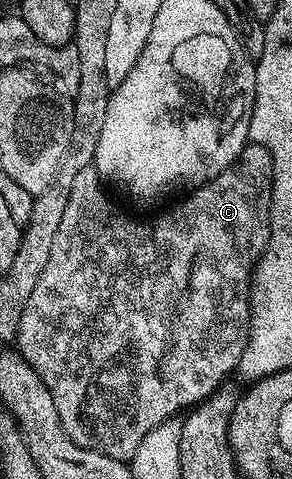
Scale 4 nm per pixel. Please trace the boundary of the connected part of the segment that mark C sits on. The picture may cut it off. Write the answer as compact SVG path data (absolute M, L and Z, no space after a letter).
M248 143L228 169L221 171L221 175L217 175L208 185L188 192L175 203L180 205L172 204L168 213L152 221L134 221L119 213L118 207L107 198L103 190L104 182L94 165L85 167L85 171L80 171L76 176L73 188L69 191L69 204L65 206L65 215L57 226L53 248L49 250L49 259L45 262L45 271L41 271L41 279L37 279L33 295L29 295L25 311L21 311L17 334L17 352L29 363L29 367L33 367L33 371L37 371L37 375L41 375L45 387L49 387L49 395L53 395L53 407L57 407L57 415L61 415L61 423L73 443L118 461L127 461L137 451L137 447L141 447L141 439L145 439L153 427L178 418L184 411L210 397L226 382L223 380L230 373L234 374L238 370L239 360L247 346L247 337L251 334L251 275L255 272L259 256L265 251L267 240L271 238L274 178L273 155L269 155L265 147Z

